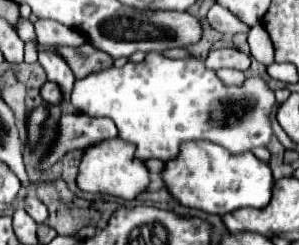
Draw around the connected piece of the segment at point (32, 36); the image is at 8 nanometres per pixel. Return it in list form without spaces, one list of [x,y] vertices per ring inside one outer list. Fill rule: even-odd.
[[[24,19],[24,21],[18,25],[18,35],[20,35],[20,39],[22,39],[24,43],[28,43],[28,41],[36,41],[36,33],[34,33],[32,23],[30,23],[28,19]]]

